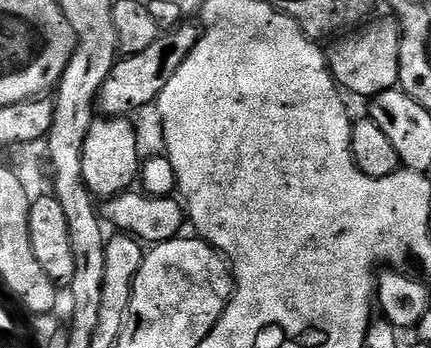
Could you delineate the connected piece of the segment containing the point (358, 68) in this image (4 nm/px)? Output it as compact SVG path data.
M392 16L376 18L373 22L367 22L365 21L363 25L356 28L361 28L361 30L337 37L333 41L337 42L332 47L327 47L326 53L328 55L328 69L332 71L337 86L343 88L347 93L349 90L352 94L371 96L382 90L393 89L398 83L400 23Z

